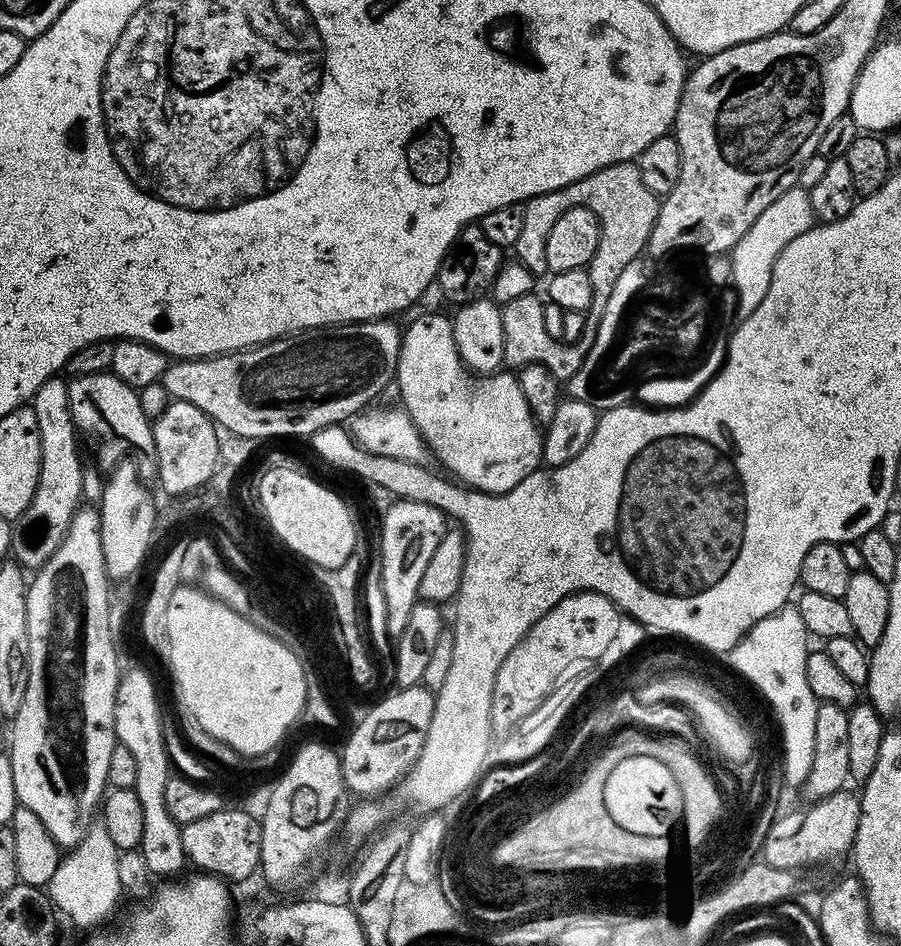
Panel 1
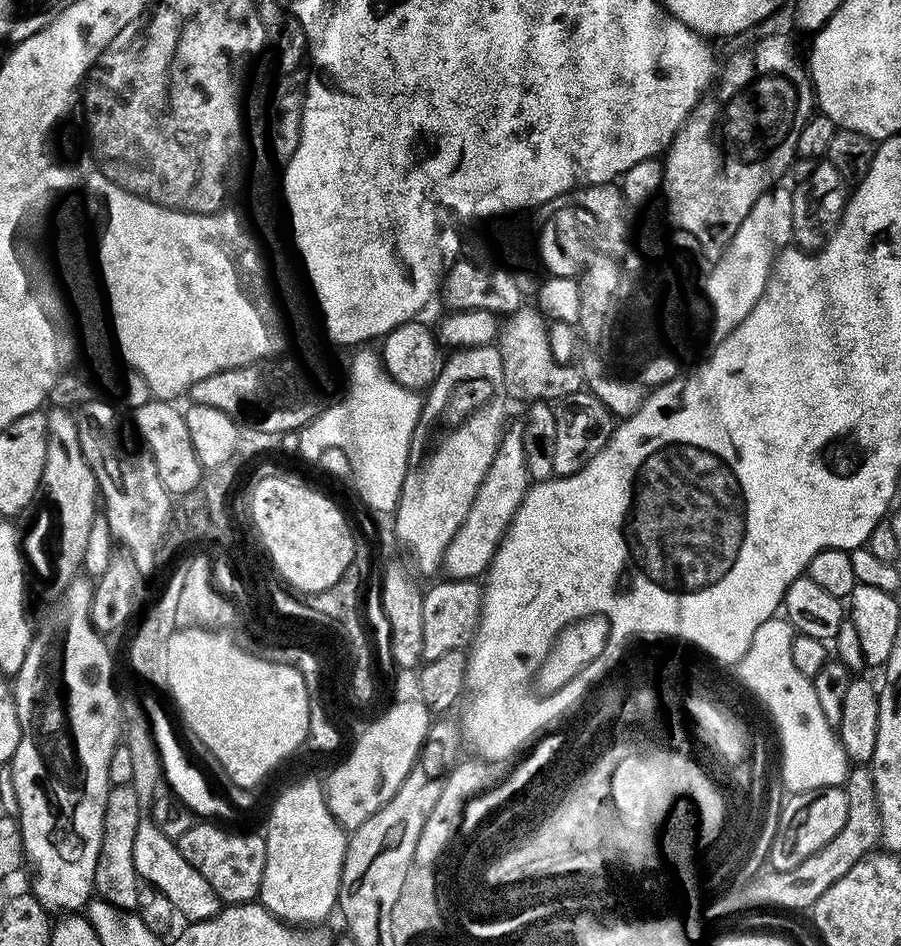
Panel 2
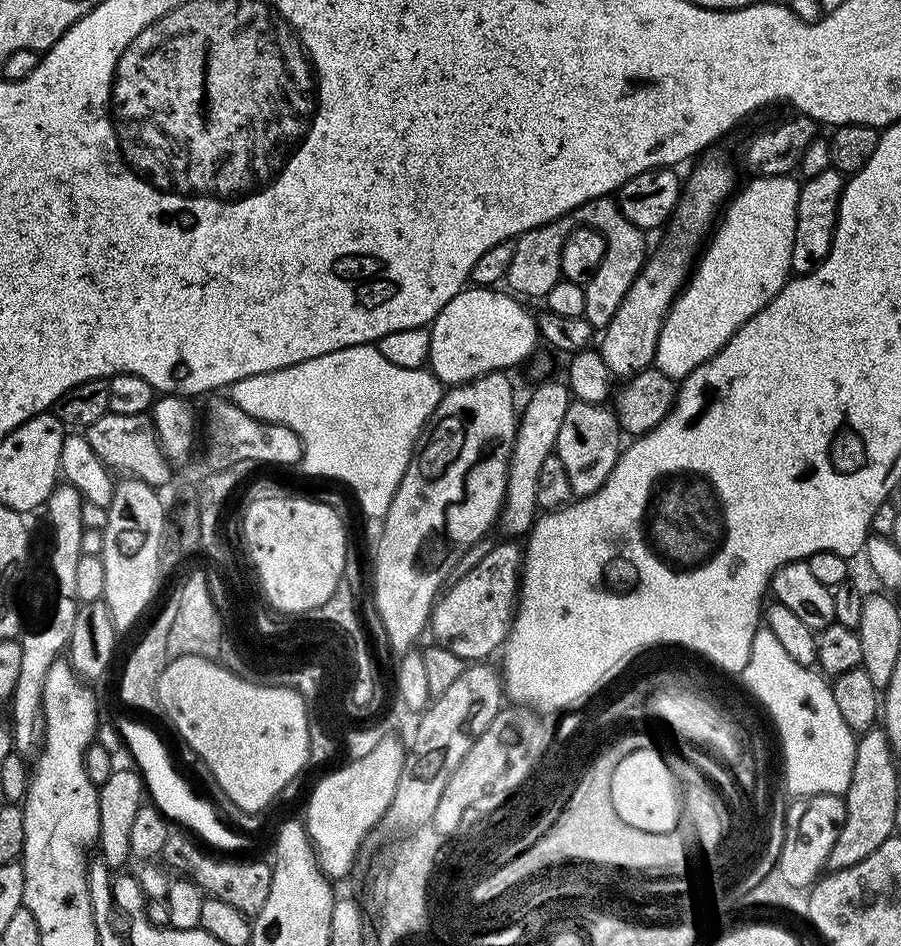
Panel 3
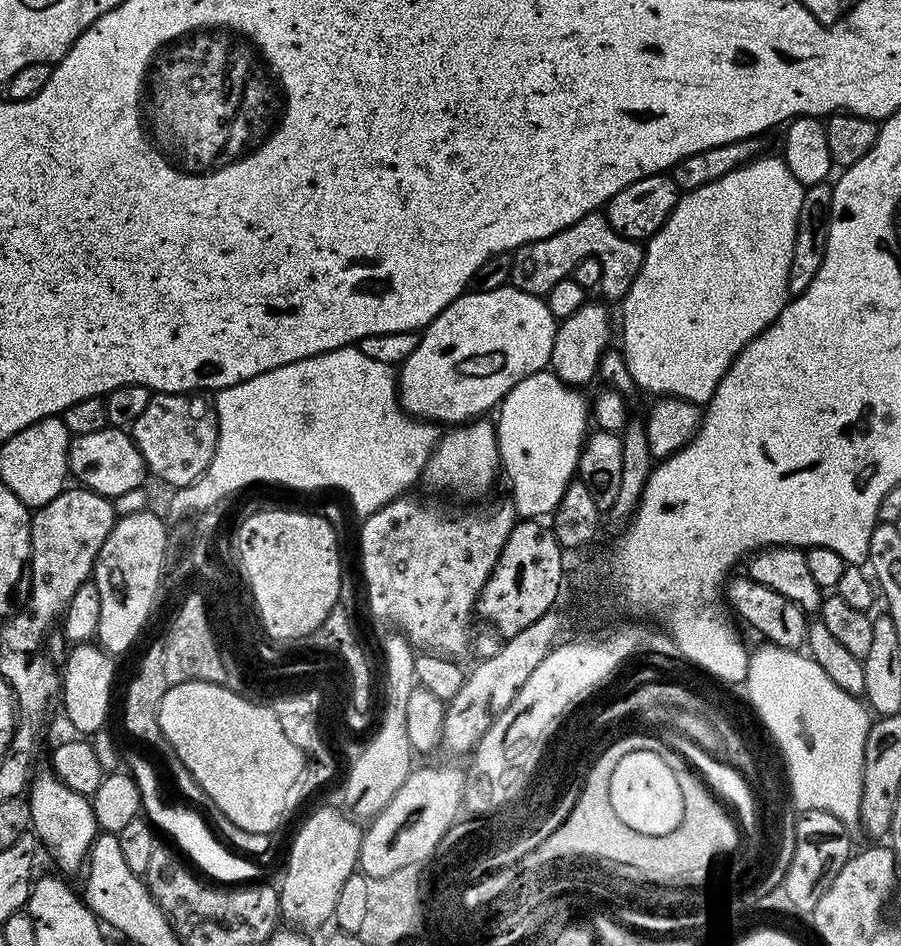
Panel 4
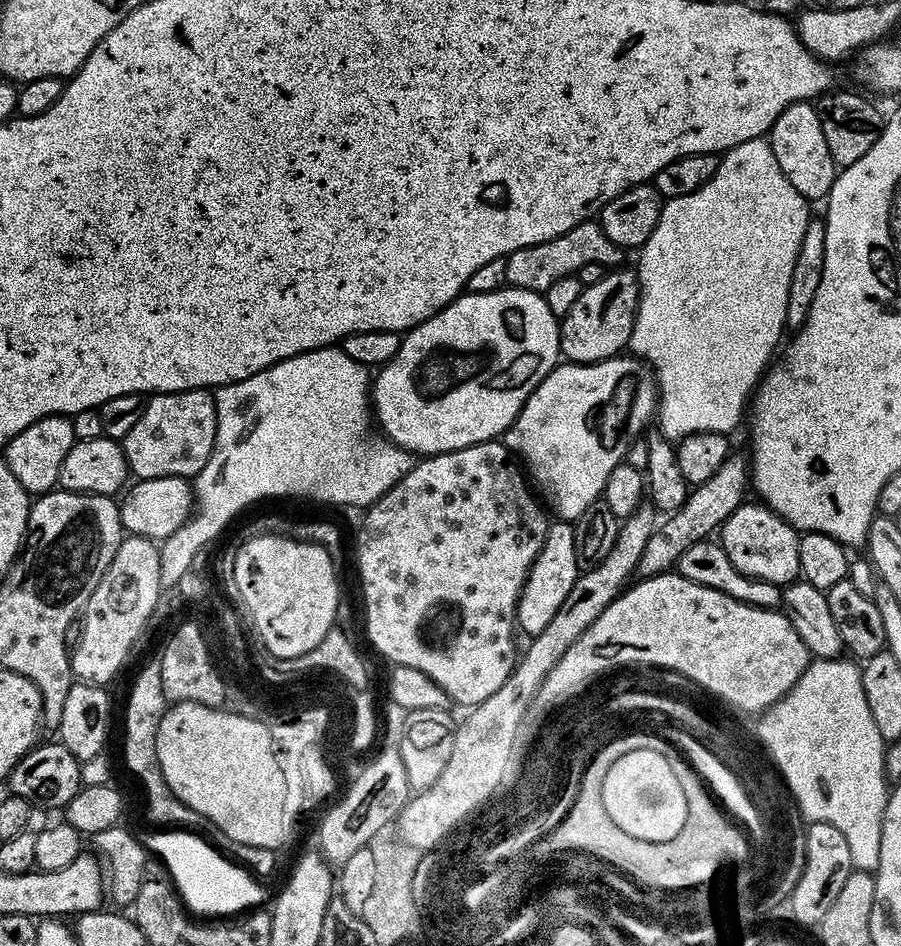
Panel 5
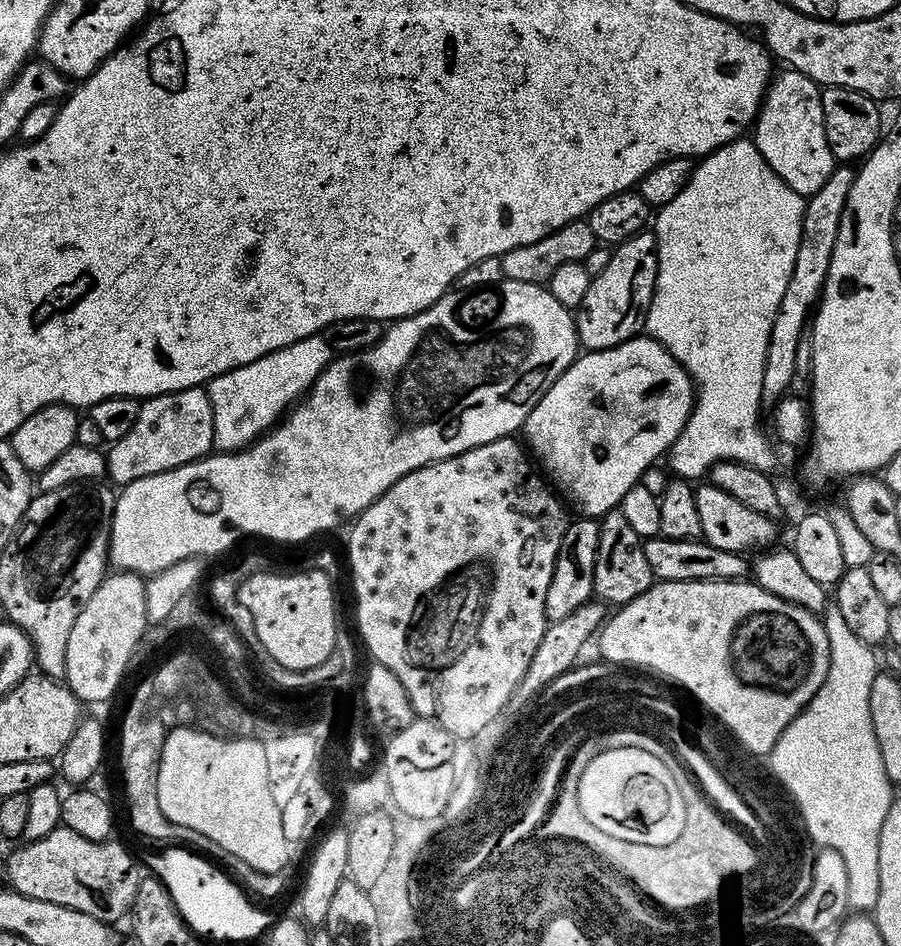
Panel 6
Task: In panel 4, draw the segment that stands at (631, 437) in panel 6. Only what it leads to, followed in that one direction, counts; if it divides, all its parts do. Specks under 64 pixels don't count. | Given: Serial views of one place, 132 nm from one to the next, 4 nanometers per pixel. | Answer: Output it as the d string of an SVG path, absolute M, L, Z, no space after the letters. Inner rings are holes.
M545 370L522 378L522 382L511 388L498 405L500 417L495 417L494 423L500 450L500 467L503 475L508 475L508 484L512 487L510 503L520 520L551 517L577 475L584 441L590 435L590 404L588 400L584 401L580 392L583 391L562 383L554 373Z

